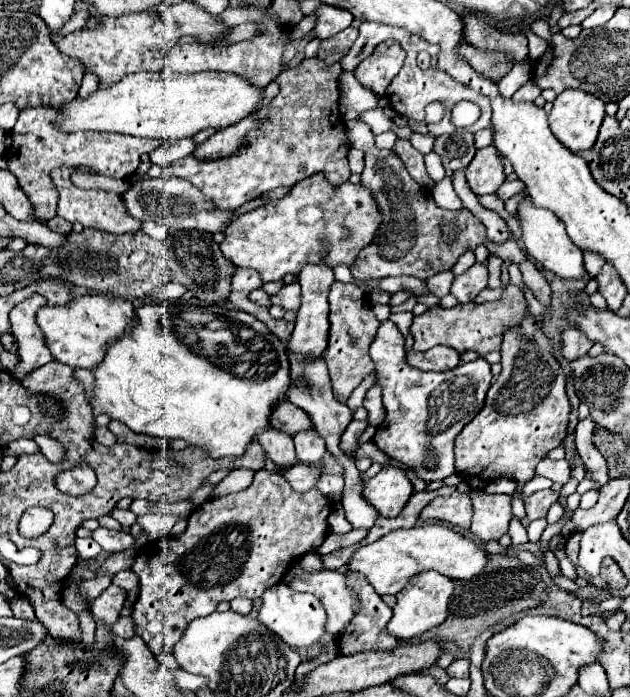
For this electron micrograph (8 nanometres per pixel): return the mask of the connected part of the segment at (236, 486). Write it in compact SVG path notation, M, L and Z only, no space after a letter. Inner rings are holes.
M233 470L233 472L229 472L229 476L217 484L213 496L223 496L223 494L245 490L253 482L253 474L255 472L251 472L251 470Z

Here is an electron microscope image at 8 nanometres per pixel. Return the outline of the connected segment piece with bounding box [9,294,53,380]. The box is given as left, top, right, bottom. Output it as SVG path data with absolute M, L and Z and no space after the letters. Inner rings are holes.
M35 294L35 296L29 296L27 300L23 300L21 304L17 304L11 310L11 316L9 316L11 332L13 332L13 336L17 338L17 344L19 344L19 350L17 350L19 362L11 372L15 376L15 380L23 380L23 376L31 374L39 366L53 360L49 348L45 346L43 332L35 324L35 312L43 304L45 304L43 296Z

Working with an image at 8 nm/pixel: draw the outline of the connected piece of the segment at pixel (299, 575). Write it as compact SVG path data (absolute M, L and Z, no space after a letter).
M295 566L289 586L295 592L311 592L321 600L323 608L327 610L327 632L335 636L343 632L343 628L359 610L359 596L345 584L345 574L339 574L335 570L307 574Z

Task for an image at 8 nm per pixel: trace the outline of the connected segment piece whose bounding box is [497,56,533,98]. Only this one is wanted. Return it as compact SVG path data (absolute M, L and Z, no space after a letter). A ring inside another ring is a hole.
M528 56L523 62L516 63L512 70L499 80L497 86L503 97L511 98L520 86L530 79L530 73L532 78L533 63L531 61Z

